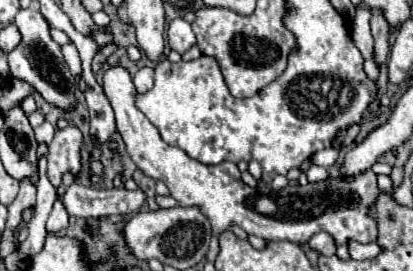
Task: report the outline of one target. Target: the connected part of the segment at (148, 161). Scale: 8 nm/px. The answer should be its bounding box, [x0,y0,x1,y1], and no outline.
[104,67,380,245]

